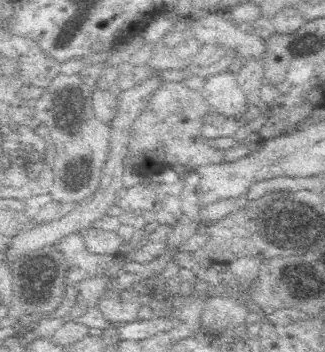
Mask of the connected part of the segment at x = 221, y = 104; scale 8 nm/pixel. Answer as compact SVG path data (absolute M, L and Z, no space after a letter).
M218 73L206 79L202 87L202 95L206 103L222 117L242 119L242 115L246 113L248 107L246 95L236 85L234 73Z

